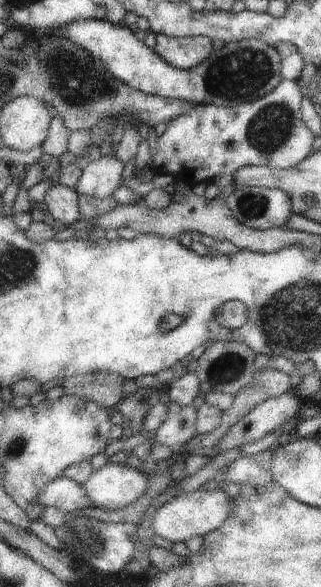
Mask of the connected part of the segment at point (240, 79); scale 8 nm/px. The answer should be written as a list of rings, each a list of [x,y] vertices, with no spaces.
[[[107,20],[77,21],[77,23],[67,23],[65,27],[59,27],[58,30],[65,40],[79,45],[85,49],[93,59],[103,63],[106,71],[109,71],[115,79],[121,83],[137,89],[146,95],[160,96],[169,99],[181,99],[187,103],[193,103],[194,106],[215,105],[232,107],[246,102],[253,102],[255,99],[261,99],[263,95],[269,95],[275,91],[283,82],[281,73],[281,55],[279,55],[275,46],[265,43],[264,40],[247,39],[225,44],[221,49],[214,50],[212,56],[205,59],[200,66],[191,67],[191,69],[180,69],[172,67],[167,61],[155,53],[154,49],[149,49],[145,43],[141,43],[129,29],[127,25],[113,24]]]

